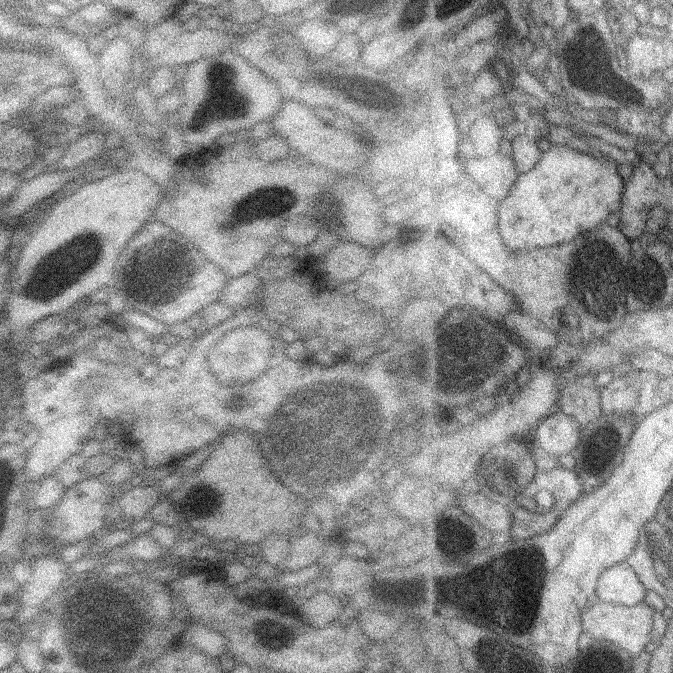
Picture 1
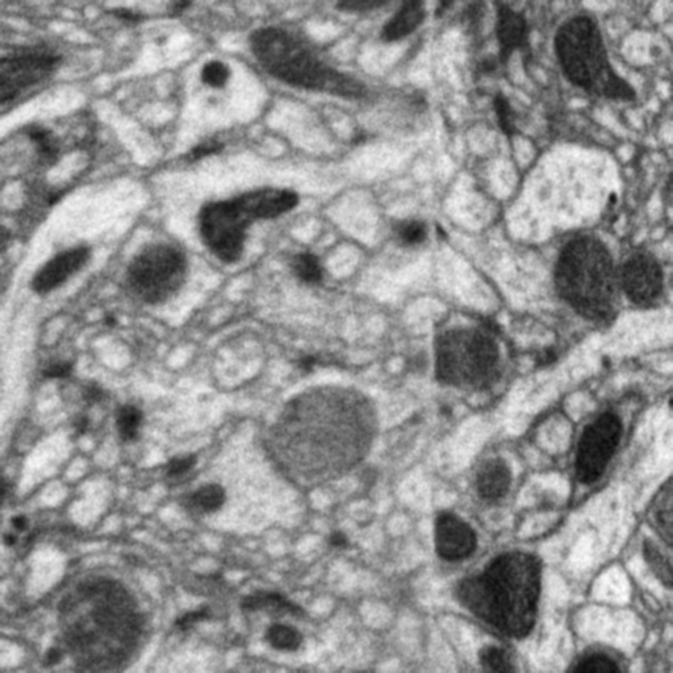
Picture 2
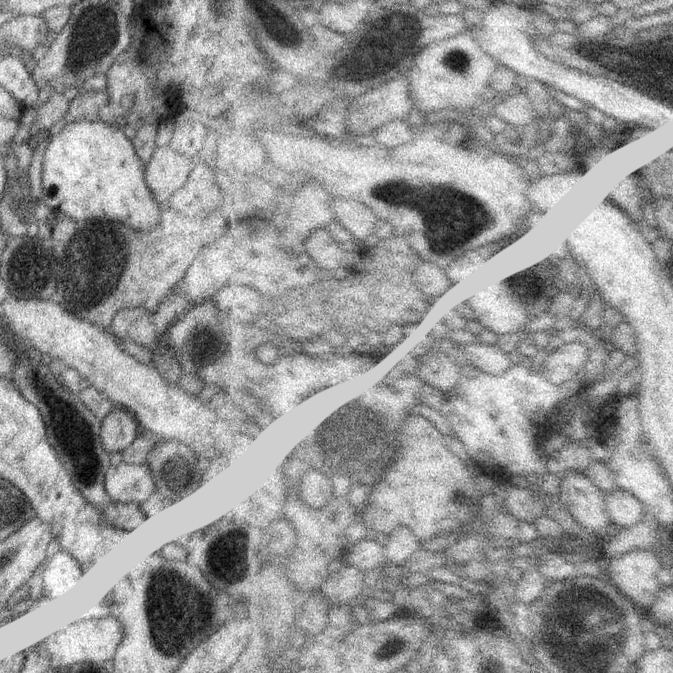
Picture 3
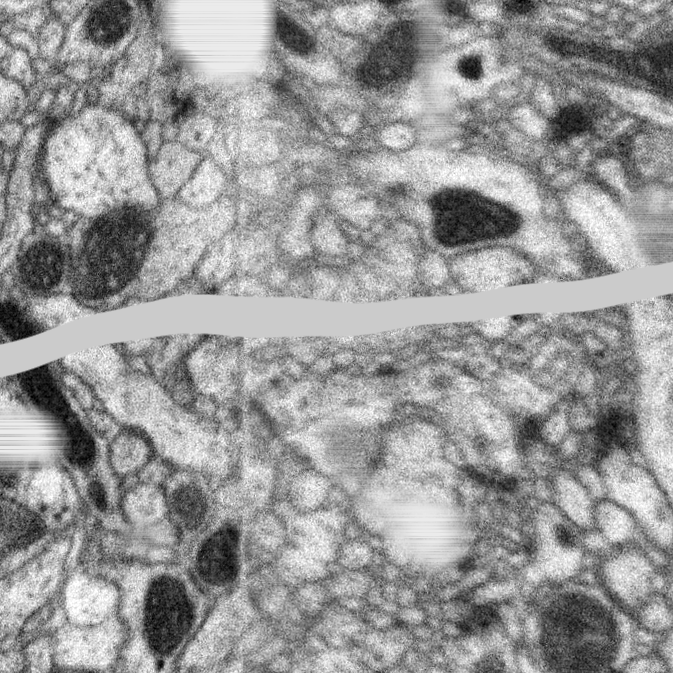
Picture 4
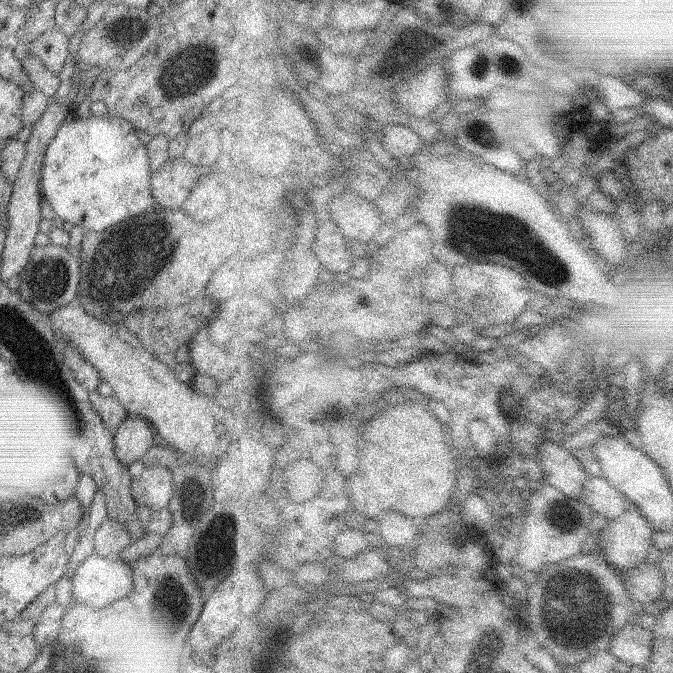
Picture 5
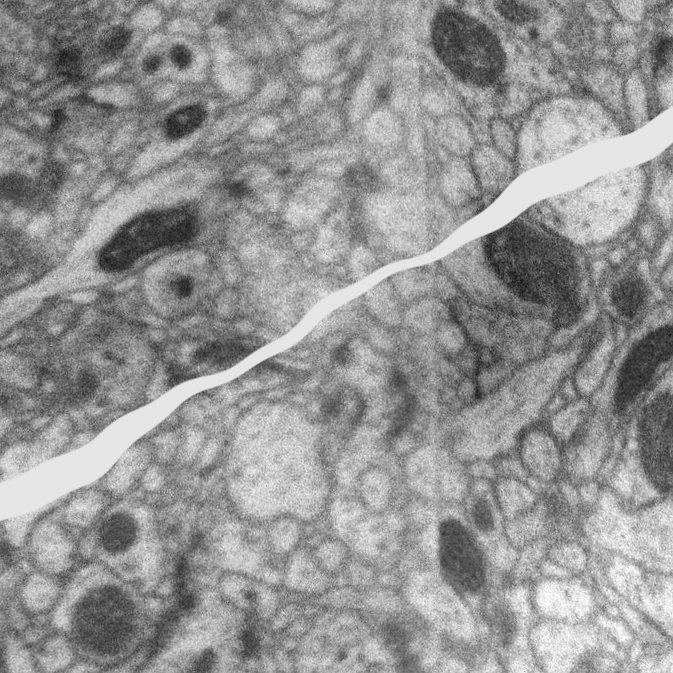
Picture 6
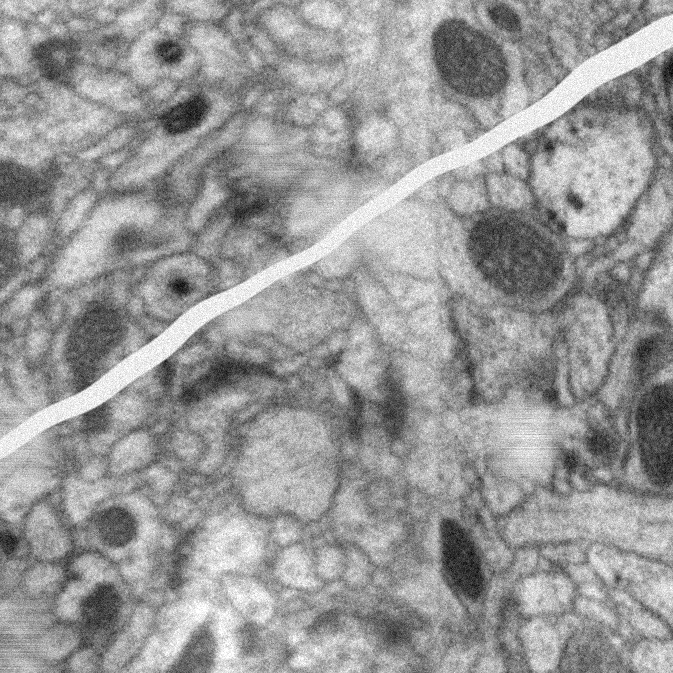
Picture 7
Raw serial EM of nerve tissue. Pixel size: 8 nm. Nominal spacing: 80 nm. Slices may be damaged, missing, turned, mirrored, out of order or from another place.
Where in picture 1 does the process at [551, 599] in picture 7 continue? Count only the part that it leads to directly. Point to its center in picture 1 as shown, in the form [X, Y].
[621, 586]

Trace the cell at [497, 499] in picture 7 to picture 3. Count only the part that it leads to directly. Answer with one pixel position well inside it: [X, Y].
[131, 484]

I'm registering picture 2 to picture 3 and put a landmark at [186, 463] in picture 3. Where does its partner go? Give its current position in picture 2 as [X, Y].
[478, 474]

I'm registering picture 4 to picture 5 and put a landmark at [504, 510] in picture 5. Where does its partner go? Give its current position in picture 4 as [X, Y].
[506, 527]

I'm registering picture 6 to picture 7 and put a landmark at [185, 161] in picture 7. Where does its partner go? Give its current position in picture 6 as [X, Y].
[184, 158]

